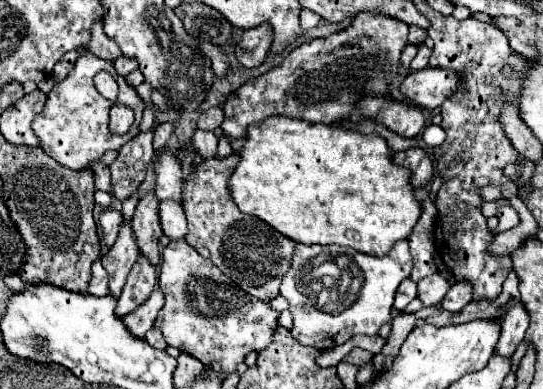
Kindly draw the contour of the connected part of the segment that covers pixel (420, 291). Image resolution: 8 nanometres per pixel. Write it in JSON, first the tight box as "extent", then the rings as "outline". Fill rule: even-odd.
{"extent":[417,274,449,306],"outline":[[[433,274],[417,282],[417,298],[423,302],[423,306],[435,306],[443,300],[449,288],[449,282],[441,274]]]}

